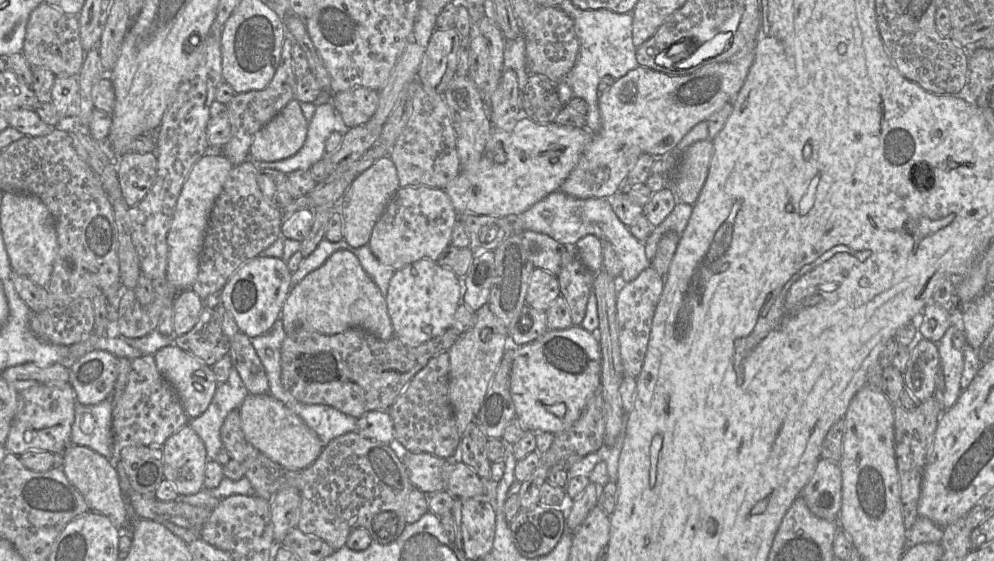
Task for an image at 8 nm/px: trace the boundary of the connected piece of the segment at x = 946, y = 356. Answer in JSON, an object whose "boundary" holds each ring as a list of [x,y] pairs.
{"boundary":[[[959,320],[950,326],[944,336],[937,343],[940,368],[944,375],[945,391],[942,401],[943,411],[951,408],[962,393],[961,376],[964,367],[963,351],[956,349],[953,345],[953,334],[962,329]]]}

